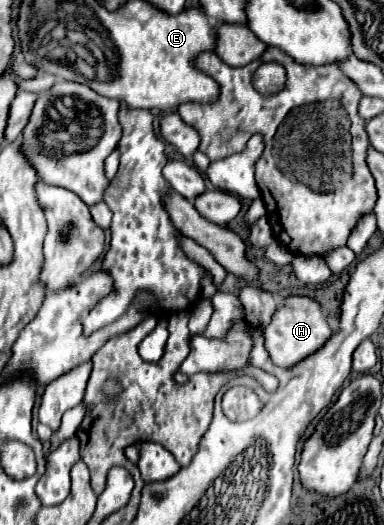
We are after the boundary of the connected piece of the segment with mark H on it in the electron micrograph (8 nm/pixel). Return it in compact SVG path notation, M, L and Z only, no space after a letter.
M294 295L294 297L286 297L282 305L278 305L278 309L272 315L272 321L262 329L262 335L270 359L280 367L290 367L296 361L320 349L326 343L326 339L332 335L332 331L328 327L328 317L322 311L320 303L316 303L310 297Z

